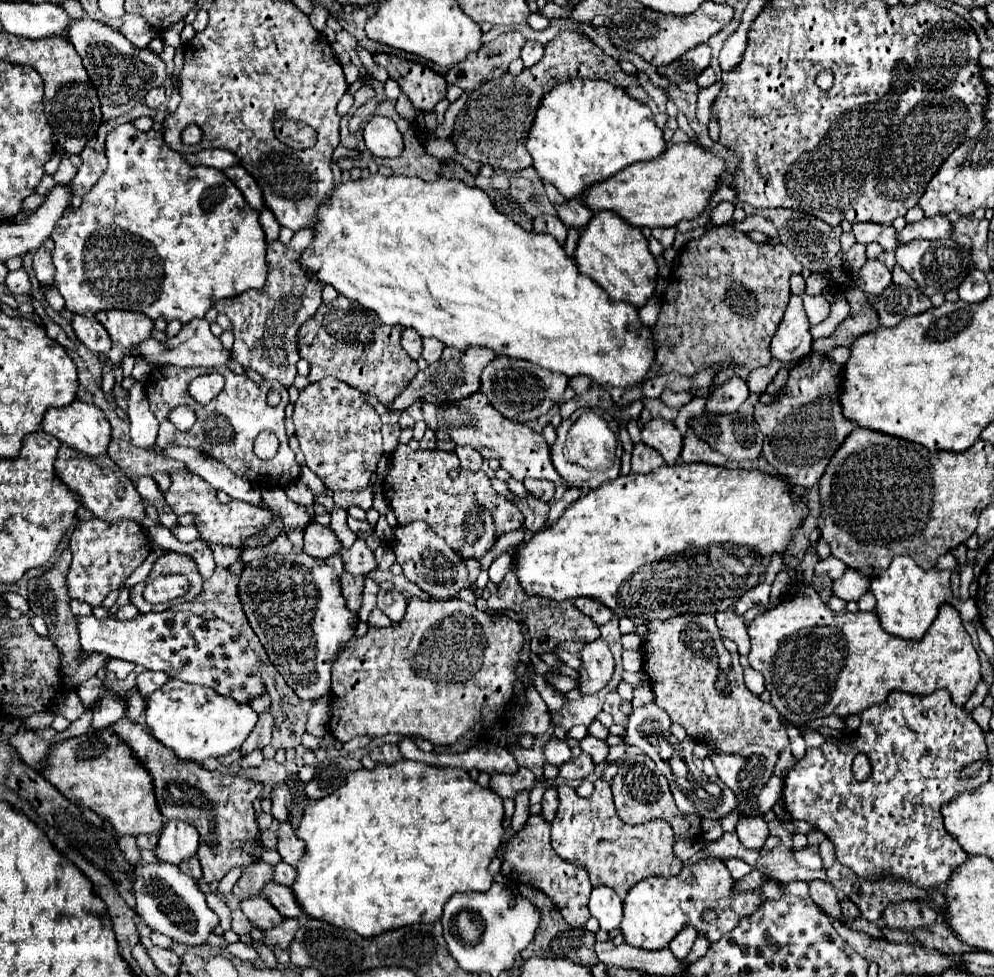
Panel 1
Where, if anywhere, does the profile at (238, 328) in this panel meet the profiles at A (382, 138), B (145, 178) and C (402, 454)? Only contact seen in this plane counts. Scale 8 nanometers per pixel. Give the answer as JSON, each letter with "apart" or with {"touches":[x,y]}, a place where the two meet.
{"A":"apart","B":{"touches":[250,288]},"C":"apart"}

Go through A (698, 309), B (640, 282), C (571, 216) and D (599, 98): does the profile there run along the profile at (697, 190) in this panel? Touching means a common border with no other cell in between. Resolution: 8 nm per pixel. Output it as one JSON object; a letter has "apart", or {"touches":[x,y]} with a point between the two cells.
{"A":"apart","B":{"touches":[620,215]},"C":{"touches":[587,205]},"D":{"touches":[621,170]}}

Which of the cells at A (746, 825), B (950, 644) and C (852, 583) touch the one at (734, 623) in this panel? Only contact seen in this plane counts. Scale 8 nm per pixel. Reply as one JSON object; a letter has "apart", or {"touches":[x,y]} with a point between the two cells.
{"A":"apart","B":{"touches":[749,640]},"C":"apart"}

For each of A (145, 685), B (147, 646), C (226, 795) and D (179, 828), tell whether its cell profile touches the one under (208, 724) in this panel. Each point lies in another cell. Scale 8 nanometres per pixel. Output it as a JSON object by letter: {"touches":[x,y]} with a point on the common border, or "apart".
{"A":{"touches":[158,688]},"B":{"touches":[211,688]},"C":{"touches":[169,747]},"D":"apart"}

